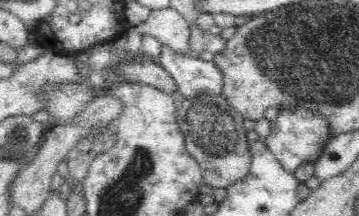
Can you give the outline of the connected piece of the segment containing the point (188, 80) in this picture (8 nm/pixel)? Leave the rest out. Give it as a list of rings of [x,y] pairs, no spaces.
[[[161,44],[161,52],[155,59],[177,83],[185,98],[199,94],[220,94],[223,77],[213,61],[203,61],[196,56],[182,55]]]

